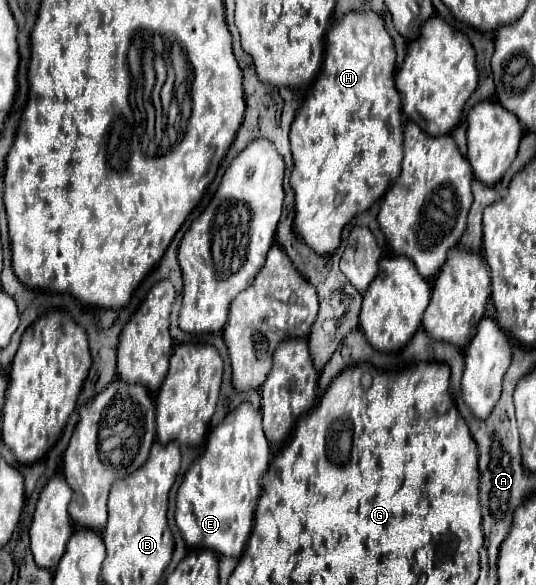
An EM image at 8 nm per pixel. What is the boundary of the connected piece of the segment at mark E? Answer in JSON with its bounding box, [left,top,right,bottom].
[175,403,269,557]

